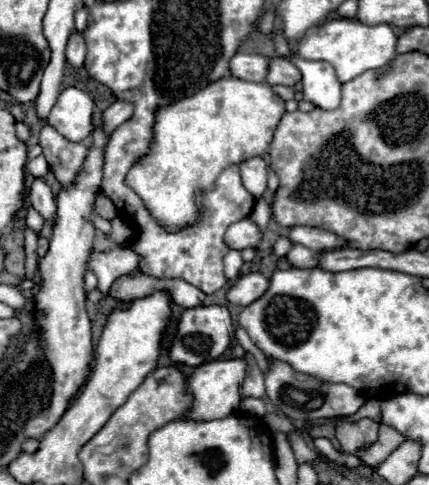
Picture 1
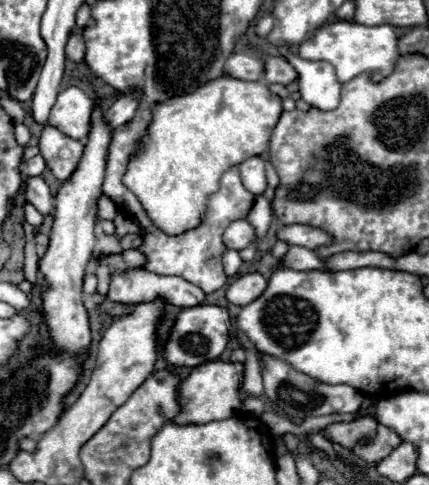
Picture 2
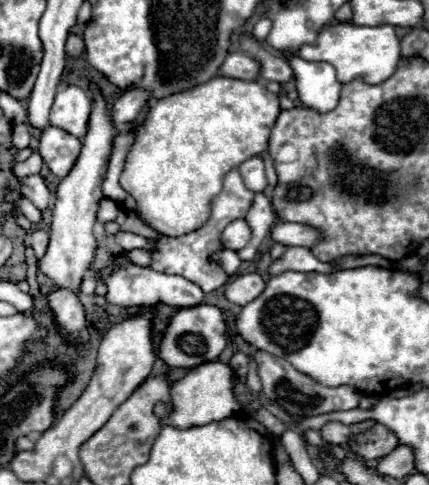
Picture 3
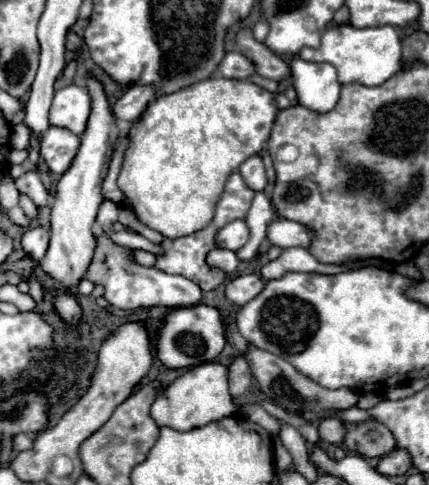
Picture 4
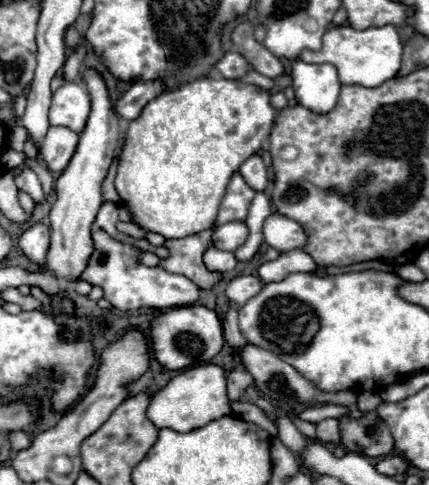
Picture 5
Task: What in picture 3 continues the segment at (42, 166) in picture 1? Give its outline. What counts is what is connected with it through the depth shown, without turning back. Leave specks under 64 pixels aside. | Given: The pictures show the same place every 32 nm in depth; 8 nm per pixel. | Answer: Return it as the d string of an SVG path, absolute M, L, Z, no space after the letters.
M34 150L28 160L20 162L20 164L14 164L12 172L14 172L16 178L24 178L24 176L28 176L28 174L38 174L40 168L42 168L42 158L40 158L40 154L36 154L36 150Z

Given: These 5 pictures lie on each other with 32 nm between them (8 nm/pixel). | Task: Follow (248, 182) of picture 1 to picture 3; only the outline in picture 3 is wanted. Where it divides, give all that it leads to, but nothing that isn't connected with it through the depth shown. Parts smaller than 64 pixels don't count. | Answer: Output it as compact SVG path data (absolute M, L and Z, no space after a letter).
M252 156L246 162L240 164L240 176L252 192L262 192L266 188L266 174L264 174L264 162L260 156Z

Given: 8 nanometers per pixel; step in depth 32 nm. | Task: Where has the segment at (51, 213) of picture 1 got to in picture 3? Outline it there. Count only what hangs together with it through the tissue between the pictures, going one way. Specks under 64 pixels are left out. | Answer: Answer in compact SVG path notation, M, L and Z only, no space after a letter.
M30 174L22 180L18 180L18 190L22 196L30 198L38 206L38 210L44 210L50 206L50 190L44 184L40 174Z

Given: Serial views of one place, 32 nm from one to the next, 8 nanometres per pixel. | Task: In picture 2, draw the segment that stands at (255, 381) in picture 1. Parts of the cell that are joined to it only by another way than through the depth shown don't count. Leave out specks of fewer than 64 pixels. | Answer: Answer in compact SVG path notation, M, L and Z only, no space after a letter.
M246 350L246 382L244 382L244 392L252 396L262 396L264 386L262 386L262 376L260 376L260 364L258 358L252 350Z

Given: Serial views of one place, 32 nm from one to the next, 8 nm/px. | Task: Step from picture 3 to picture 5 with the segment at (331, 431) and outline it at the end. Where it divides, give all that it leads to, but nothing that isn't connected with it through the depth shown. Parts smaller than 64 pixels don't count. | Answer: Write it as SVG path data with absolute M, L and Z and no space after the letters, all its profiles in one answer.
M328 418L316 424L316 438L320 442L340 442L340 428L338 428L338 420Z

